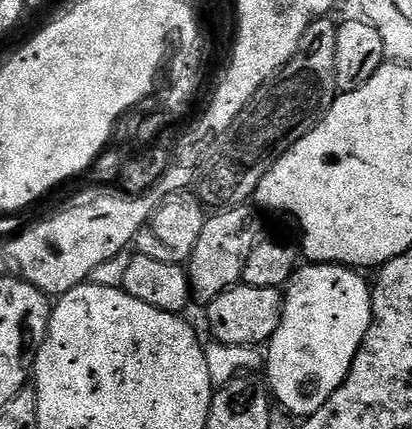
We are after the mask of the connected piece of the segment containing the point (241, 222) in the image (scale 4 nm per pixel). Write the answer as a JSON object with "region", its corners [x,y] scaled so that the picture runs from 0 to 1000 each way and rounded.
{"region":[[[607,476],[532,487],[527,494],[512,497],[502,506],[495,531],[485,531],[485,559],[476,559],[476,578],[466,578],[466,597],[456,613],[461,683],[473,706],[505,709],[524,690],[534,690],[544,678],[585,660],[592,613],[602,608],[602,594],[612,590],[617,571],[631,562],[626,508],[617,501],[614,487],[619,490],[619,483]]]}

